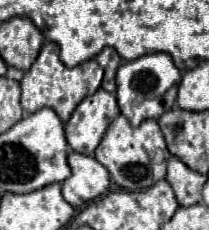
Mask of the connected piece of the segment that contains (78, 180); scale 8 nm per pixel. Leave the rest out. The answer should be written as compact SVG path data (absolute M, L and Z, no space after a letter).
M72 152L68 156L72 176L62 182L62 196L72 206L82 206L108 190L110 172L94 158Z

